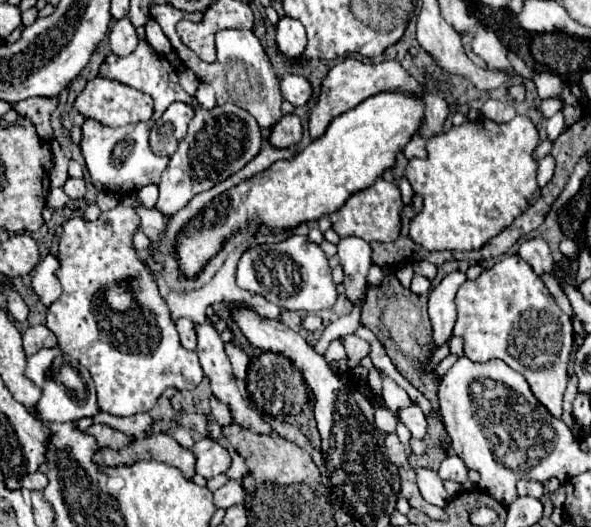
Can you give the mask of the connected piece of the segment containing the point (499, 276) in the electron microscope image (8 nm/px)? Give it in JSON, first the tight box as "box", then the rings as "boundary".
{"box":[453,256,573,416],"boundary":[[[503,256],[493,268],[483,272],[477,280],[467,280],[455,298],[457,322],[453,326],[453,336],[463,338],[465,356],[473,362],[503,360],[513,370],[521,372],[533,392],[533,396],[549,410],[551,416],[561,416],[561,400],[567,386],[567,362],[573,346],[573,326],[569,316],[557,306],[551,292],[545,288],[541,278],[531,270],[531,266],[519,256]]]}

